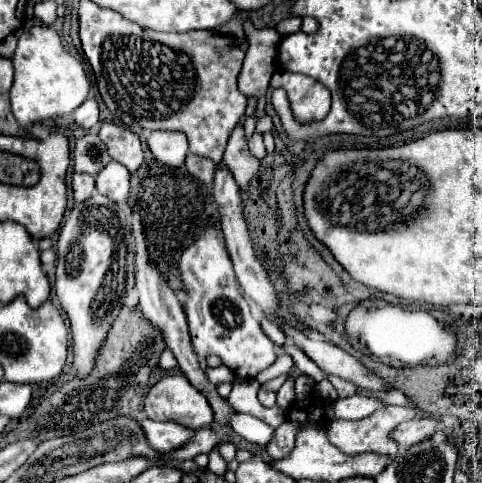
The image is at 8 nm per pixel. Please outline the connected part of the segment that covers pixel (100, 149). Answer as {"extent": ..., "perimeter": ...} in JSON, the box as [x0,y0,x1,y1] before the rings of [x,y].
{"extent":[74,131,110,175],"perimeter":[[[96,131],[76,141],[76,151],[74,151],[74,171],[76,173],[96,175],[106,163],[110,163],[110,155]]]}

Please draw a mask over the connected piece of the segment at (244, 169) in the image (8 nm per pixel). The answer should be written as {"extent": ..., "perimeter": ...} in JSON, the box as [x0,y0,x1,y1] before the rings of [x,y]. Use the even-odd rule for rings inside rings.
{"extent":[216,125,260,191],"perimeter":[[[238,125],[232,131],[232,135],[228,139],[228,145],[226,145],[226,151],[224,151],[224,157],[216,165],[216,169],[220,169],[220,165],[224,165],[224,169],[228,169],[234,175],[234,179],[236,179],[236,183],[242,191],[248,187],[248,183],[256,175],[260,163],[248,153],[248,145],[244,141],[242,125]]]}

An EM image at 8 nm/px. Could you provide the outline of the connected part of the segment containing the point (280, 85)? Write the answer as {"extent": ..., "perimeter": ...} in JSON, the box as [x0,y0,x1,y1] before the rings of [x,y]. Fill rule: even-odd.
{"extent":[272,71,330,125],"perimeter":[[[284,71],[274,75],[272,89],[286,91],[292,115],[302,125],[322,121],[330,111],[330,91],[312,77]]]}

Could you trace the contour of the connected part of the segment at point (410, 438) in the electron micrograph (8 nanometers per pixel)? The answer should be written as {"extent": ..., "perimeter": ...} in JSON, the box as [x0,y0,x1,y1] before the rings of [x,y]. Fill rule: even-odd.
{"extent":[392,417,440,447],"perimeter":[[[416,417],[416,419],[404,421],[402,425],[398,425],[392,431],[392,439],[402,447],[412,447],[420,441],[430,439],[436,433],[438,425],[440,421],[436,417]]]}

